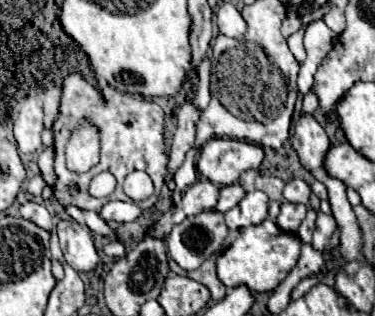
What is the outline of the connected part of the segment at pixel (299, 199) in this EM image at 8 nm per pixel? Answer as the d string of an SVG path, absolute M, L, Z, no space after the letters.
M299 177L287 181L285 191L283 191L283 197L285 197L287 201L291 201L291 203L305 203L305 205L307 205L309 195L311 195L309 185L307 185L303 179L299 179Z

